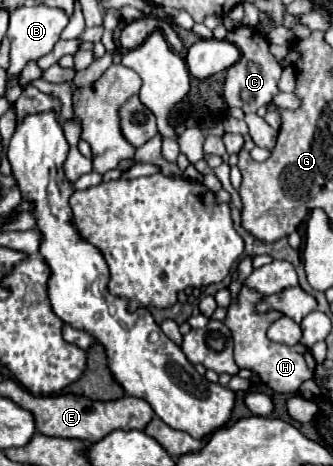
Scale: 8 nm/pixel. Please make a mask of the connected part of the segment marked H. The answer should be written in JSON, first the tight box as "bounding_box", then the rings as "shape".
{"bounding_box":[225,284,315,394],"shape":[[[241,284],[241,290],[237,294],[237,298],[229,304],[227,308],[227,318],[225,318],[225,326],[231,330],[233,334],[233,342],[235,342],[235,362],[239,368],[247,368],[253,370],[261,376],[261,380],[273,388],[275,392],[287,392],[287,394],[297,394],[299,386],[305,380],[315,378],[315,358],[311,356],[307,346],[281,346],[279,342],[271,342],[267,338],[267,330],[269,326],[281,316],[281,312],[277,310],[269,310],[269,312],[257,312],[255,306],[257,302],[263,300],[263,294],[259,294],[257,290]]]}

